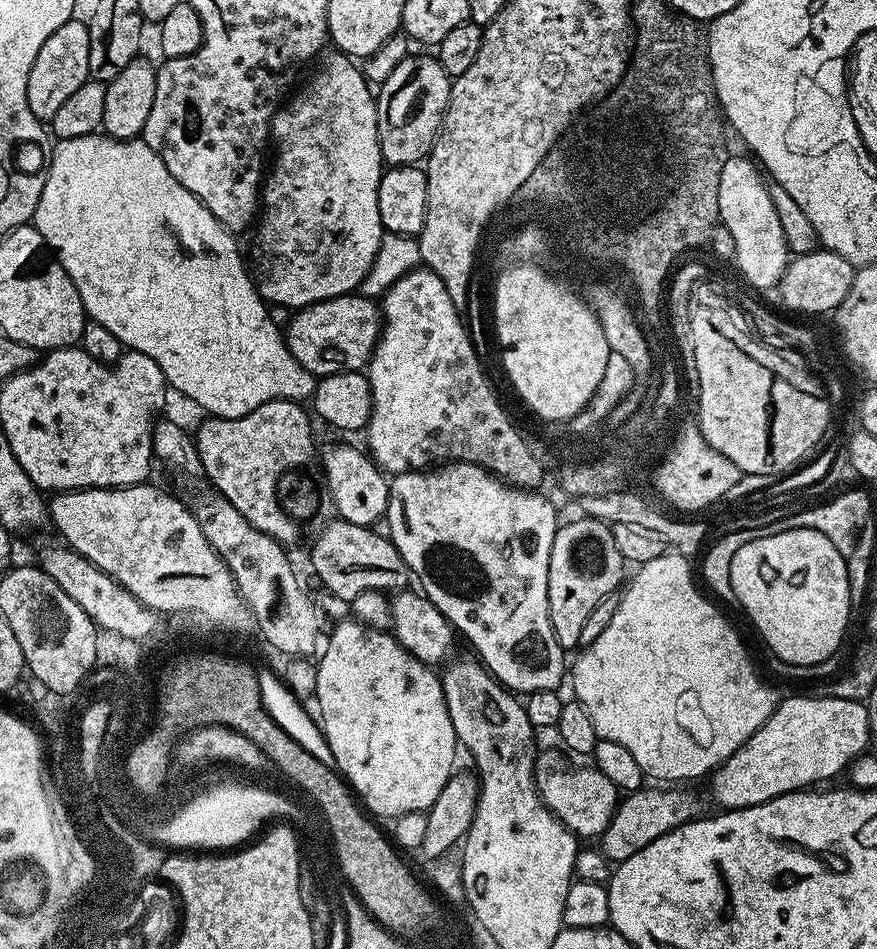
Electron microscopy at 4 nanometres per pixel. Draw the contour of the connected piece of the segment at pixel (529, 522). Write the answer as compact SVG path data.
M445 462L439 466L433 466L427 470L415 472L397 472L391 477L388 485L388 510L386 513L387 535L392 545L402 554L402 558L408 564L409 573L420 585L419 591L428 597L428 601L438 610L457 633L460 632L472 643L472 648L485 668L504 685L505 688L516 694L541 692L542 690L556 690L561 686L560 679L565 679L566 664L564 668L565 649L560 647L558 638L552 629L550 622L550 610L548 609L548 571L550 570L550 546L554 546L554 534L558 527L558 511L550 504L547 495L536 490L515 487L498 476L480 468L476 464L461 464L459 462Z

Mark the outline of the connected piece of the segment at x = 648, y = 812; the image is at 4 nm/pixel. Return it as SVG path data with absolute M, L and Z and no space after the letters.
M645 786L639 792L629 792L619 801L612 821L606 826L598 844L609 861L619 862L638 854L642 846L650 846L654 838L662 838L670 829L687 824L701 815L700 800L688 786Z

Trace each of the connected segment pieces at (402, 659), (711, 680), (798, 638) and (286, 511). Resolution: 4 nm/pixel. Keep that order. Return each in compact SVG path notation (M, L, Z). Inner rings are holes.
M345 618L329 636L327 633L323 648L316 664L314 704L320 707L318 723L333 751L340 775L373 817L395 818L411 812L427 812L438 794L442 794L442 786L454 775L452 767L458 749L441 677L405 650L391 632L370 630L351 618Z
M666 550L658 558L639 565L632 581L631 576L627 581L628 589L626 584L619 593L618 610L614 610L614 618L610 618L606 630L602 630L602 634L598 634L598 638L594 638L594 642L590 642L583 649L584 653L577 658L576 665L573 668L571 665L570 668L572 688L576 691L573 692L575 699L580 701L586 714L590 714L590 722L594 722L597 737L626 746L626 750L630 750L631 756L637 760L638 766L642 766L645 777L652 779L653 776L656 779L653 781L656 782L692 782L688 780L696 780L704 775L707 777L715 772L722 762L726 762L726 758L730 758L730 754L734 754L734 750L742 747L764 725L778 703L778 695L776 696L775 690L756 673L756 668L752 665L739 634L732 629L731 622L711 604L713 601L703 591L700 593L696 589L696 584L692 581L692 568L688 564L689 557L677 550Z
M791 528L746 542L746 546L732 555L730 586L736 595L735 603L744 607L757 634L782 663L796 664L795 667L801 670L840 652L840 643L848 632L848 619L854 616L854 611L850 604L846 558L834 550L834 542L830 542L826 534L818 534L818 530L809 528Z
M271 400L270 402L266 402L262 406L258 406L258 410L250 410L250 414L246 414L245 416L239 416L238 418L230 418L229 420L225 420L223 418L204 418L208 420L204 420L200 424L200 429L197 432L194 432L194 439L196 442L196 449L198 450L198 458L202 462L202 466L204 467L204 476L206 480L209 480L210 483L213 484L215 491L228 499L230 502L230 506L234 506L234 510L238 510L238 514L242 514L242 518L246 518L246 522L250 522L250 526L254 526L258 530L262 530L262 534L266 534L270 538L277 540L279 544L285 546L291 546L291 544L296 544L300 539L304 536L304 527L307 526L311 520L316 520L320 515L324 512L324 507L327 509L330 504L330 497L328 494L328 485L324 483L324 470L322 467L321 457L318 455L318 448L316 452L316 444L312 441L312 424L308 421L308 416L310 417L310 412L307 407L303 403L297 402L295 400Z

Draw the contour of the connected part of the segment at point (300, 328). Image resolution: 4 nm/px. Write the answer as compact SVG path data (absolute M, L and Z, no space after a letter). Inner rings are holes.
M349 294L301 308L286 328L290 354L319 378L339 372L359 372L372 359L382 335L382 308L375 299Z

